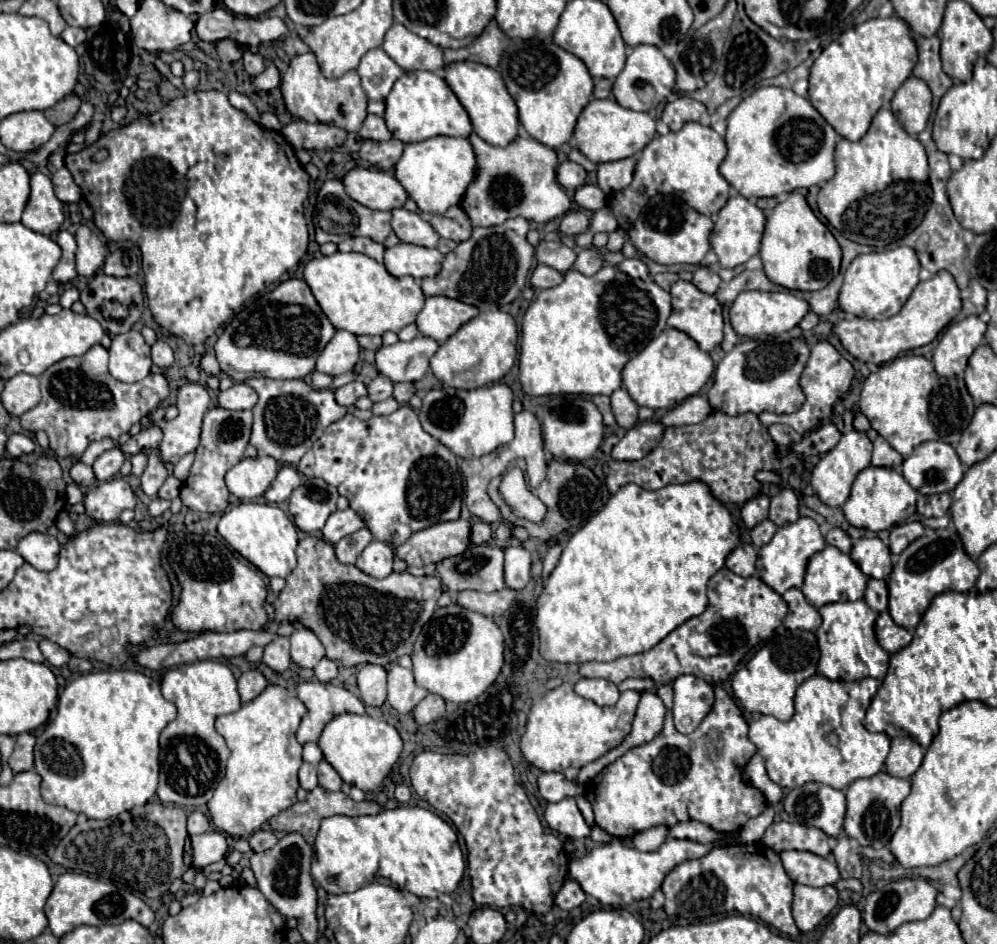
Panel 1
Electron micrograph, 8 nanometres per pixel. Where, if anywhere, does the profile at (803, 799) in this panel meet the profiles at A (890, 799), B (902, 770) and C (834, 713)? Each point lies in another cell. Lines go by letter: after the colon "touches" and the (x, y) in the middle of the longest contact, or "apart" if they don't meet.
A: touches (845, 811)
B: apart
C: touches (818, 783)

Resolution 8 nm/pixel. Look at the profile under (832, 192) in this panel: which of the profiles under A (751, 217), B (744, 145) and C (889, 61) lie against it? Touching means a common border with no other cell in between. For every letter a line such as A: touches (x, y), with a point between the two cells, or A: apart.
A: apart
B: touches (834, 163)
C: touches (867, 129)

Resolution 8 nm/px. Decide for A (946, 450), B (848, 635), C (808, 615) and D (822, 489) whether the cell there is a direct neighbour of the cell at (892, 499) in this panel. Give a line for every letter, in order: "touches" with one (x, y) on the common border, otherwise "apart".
A: touches (909, 482)
B: apart
C: apart
D: touches (853, 483)

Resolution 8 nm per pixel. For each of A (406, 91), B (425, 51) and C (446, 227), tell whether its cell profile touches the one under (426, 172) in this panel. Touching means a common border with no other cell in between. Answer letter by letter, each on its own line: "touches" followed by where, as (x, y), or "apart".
A: touches (437, 136)
B: apart
C: touches (443, 213)

